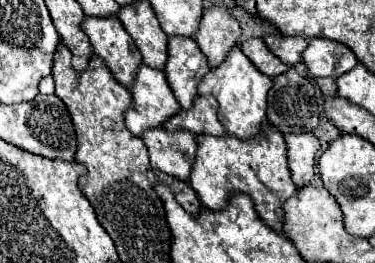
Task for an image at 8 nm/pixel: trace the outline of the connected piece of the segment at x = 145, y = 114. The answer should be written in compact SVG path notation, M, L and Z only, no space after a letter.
M147 65L139 67L131 95L133 107L125 115L125 125L137 137L149 129L163 127L163 123L181 109L173 91L169 89L165 73Z

